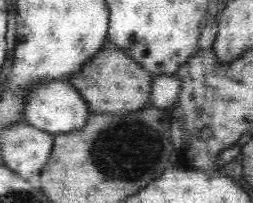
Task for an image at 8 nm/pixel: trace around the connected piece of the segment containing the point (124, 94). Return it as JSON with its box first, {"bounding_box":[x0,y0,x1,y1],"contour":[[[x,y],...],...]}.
{"bounding_box":[68,39,154,114],"contour":[[[108,39],[87,65],[68,77],[70,85],[81,92],[90,110],[96,114],[136,112],[151,107],[149,93],[153,79],[154,75],[134,58],[128,57],[118,46],[112,45]]]}

